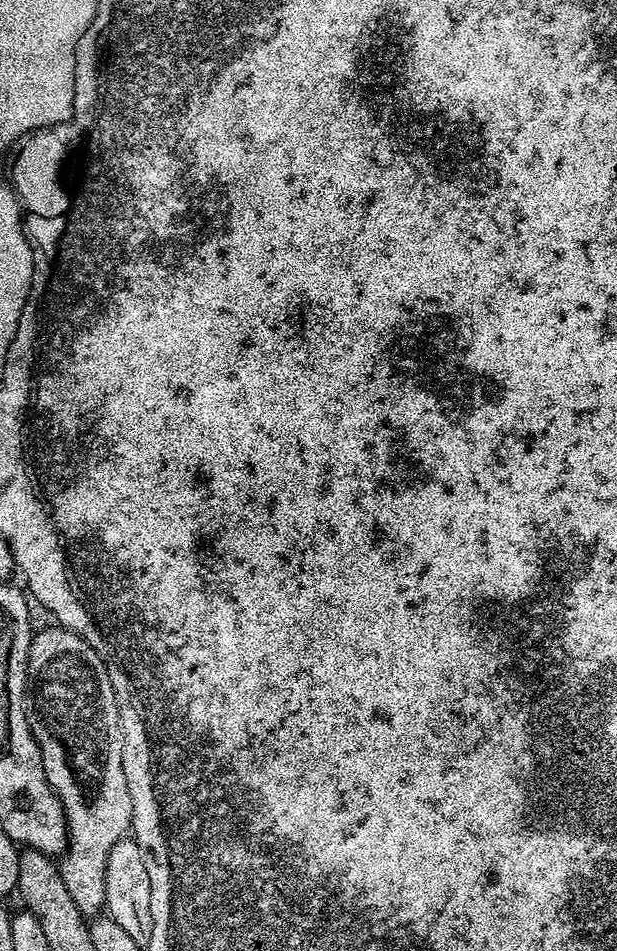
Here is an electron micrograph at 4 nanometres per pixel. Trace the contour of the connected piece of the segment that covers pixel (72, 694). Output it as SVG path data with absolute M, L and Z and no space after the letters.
M51 627L41 632L39 629L32 638L28 651L30 695L24 709L40 751L44 773L64 807L68 823L68 847L58 860L62 882L66 882L74 906L78 906L85 918L92 918L104 908L106 858L110 858L110 850L129 835L132 827L132 799L124 773L124 735L120 729L118 702L102 658L78 634L68 628Z

